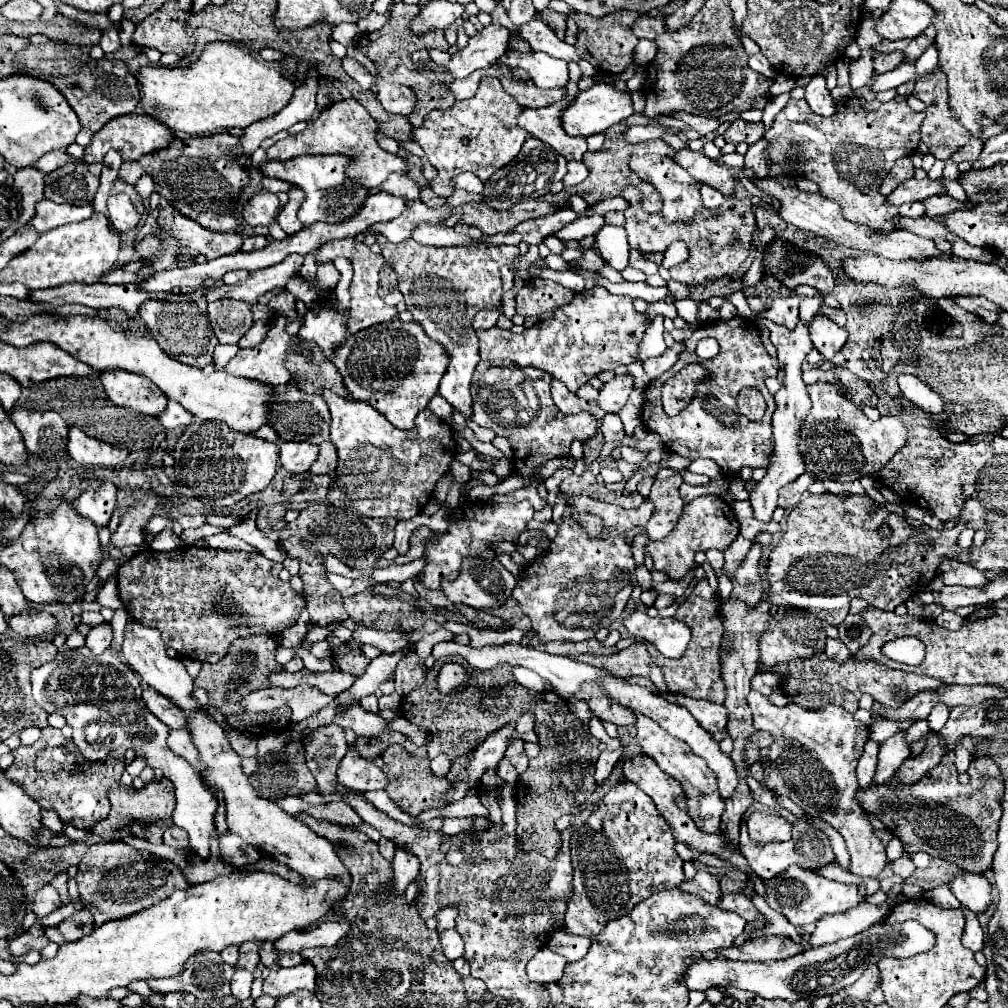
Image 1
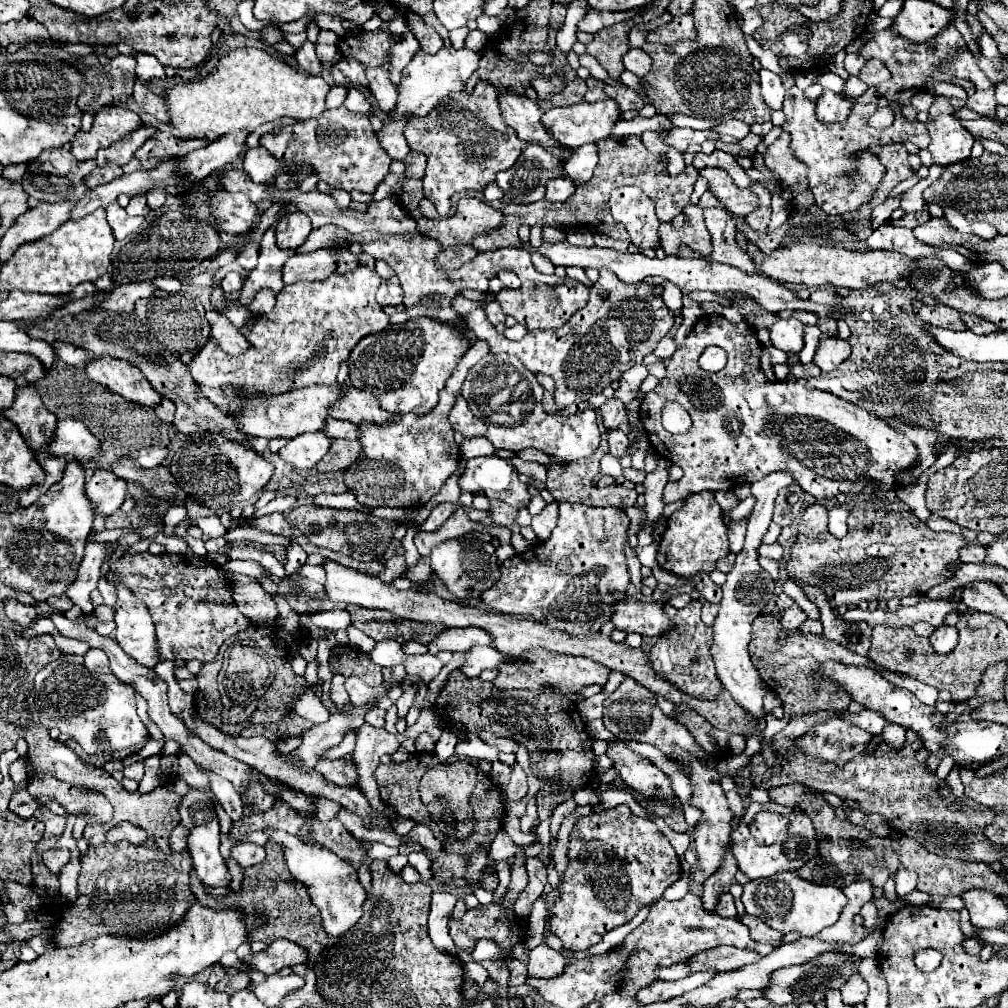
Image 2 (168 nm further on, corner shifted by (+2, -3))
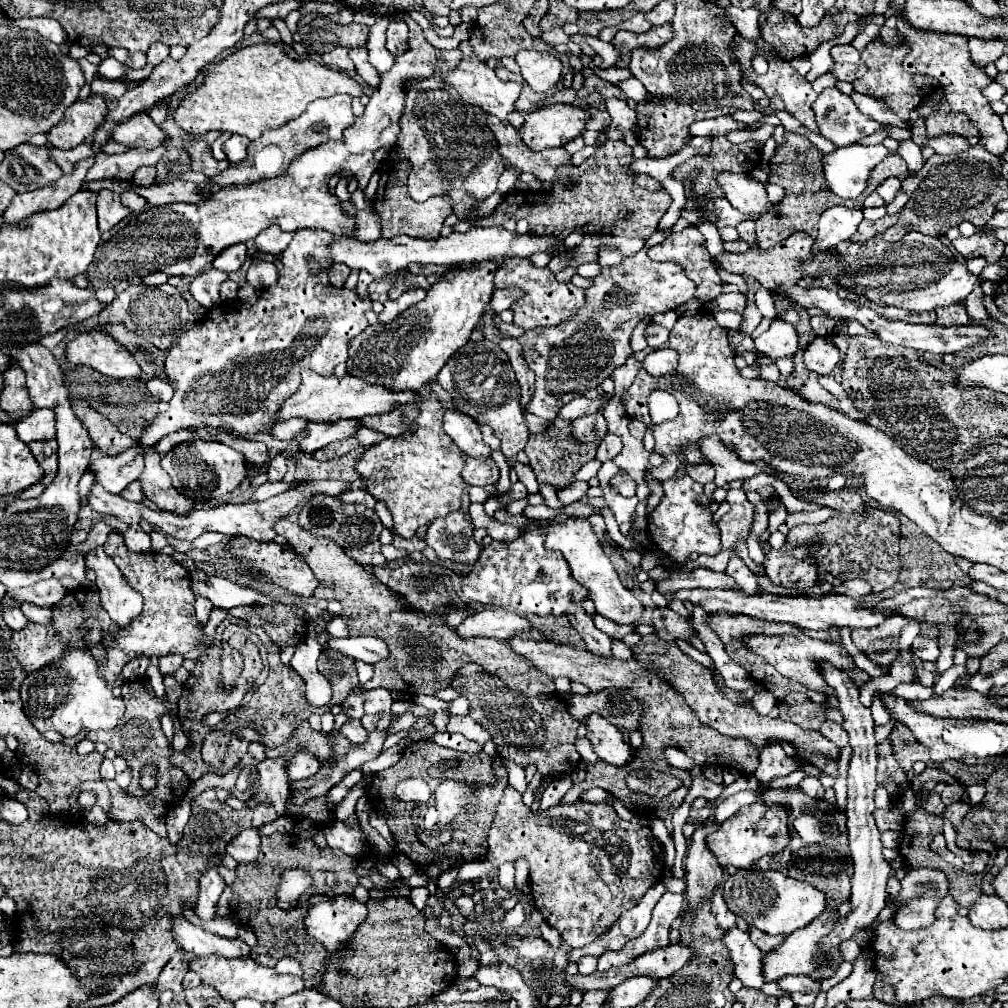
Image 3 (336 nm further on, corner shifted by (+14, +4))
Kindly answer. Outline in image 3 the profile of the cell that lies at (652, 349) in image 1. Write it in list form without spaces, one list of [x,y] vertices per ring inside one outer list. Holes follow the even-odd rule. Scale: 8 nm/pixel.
[[[650,322],[646,328],[644,328],[644,338],[646,338],[646,342],[648,342],[648,346],[650,348],[662,348],[666,342],[668,342],[668,330],[664,328],[664,326],[658,326],[658,324],[654,324],[654,322]]]

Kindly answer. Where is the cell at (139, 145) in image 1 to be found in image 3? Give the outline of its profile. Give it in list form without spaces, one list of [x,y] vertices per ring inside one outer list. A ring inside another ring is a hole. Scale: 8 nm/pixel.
[[[90,94],[86,102],[74,102],[74,108],[66,112],[62,124],[56,124],[48,134],[48,142],[52,148],[70,150],[86,140],[104,124],[108,114],[108,106],[104,96]]]

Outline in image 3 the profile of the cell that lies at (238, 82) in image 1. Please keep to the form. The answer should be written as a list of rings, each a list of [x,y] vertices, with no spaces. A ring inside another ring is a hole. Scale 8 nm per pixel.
[[[262,42],[238,48],[224,60],[208,64],[202,84],[180,100],[180,106],[174,110],[174,120],[190,134],[218,130],[256,140],[262,130],[278,128],[298,118],[312,100],[338,92],[362,96],[360,84],[346,74],[314,60],[292,60],[278,44]]]

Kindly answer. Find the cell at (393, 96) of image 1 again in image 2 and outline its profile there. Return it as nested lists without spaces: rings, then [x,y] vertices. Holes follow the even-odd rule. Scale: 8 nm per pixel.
[[[370,67],[366,69],[366,77],[368,77],[368,87],[372,91],[372,95],[376,97],[376,103],[380,107],[380,111],[388,113],[398,99],[398,89],[396,85],[388,79],[388,69],[384,67]]]

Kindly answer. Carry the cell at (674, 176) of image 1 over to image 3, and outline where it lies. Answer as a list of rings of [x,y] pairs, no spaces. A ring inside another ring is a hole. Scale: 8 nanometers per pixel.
[[[688,226],[688,228],[684,228],[682,232],[672,232],[662,244],[652,246],[652,248],[648,250],[648,256],[650,256],[652,260],[656,260],[656,262],[666,262],[666,260],[678,262],[678,264],[684,268],[686,276],[690,276],[690,280],[694,280],[694,284],[698,286],[696,300],[700,300],[700,302],[710,302],[710,300],[714,300],[716,296],[722,294],[722,280],[720,280],[720,276],[716,274],[716,268],[714,268],[714,264],[712,264],[712,260],[710,260],[708,250],[706,250],[706,240],[704,240],[702,232],[698,230],[698,226]]]

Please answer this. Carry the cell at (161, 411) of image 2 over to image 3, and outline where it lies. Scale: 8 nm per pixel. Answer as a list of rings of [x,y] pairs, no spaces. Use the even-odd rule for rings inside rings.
[[[150,378],[146,382],[146,388],[150,392],[150,396],[158,402],[170,402],[170,396],[172,396],[172,386],[164,380],[158,380],[158,378]]]

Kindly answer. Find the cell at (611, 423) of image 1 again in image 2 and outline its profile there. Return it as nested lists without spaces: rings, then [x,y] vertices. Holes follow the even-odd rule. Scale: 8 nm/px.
[[[612,429],[608,433],[608,443],[610,443],[610,455],[614,455],[618,459],[626,455],[626,449],[630,445],[630,441],[622,429]]]

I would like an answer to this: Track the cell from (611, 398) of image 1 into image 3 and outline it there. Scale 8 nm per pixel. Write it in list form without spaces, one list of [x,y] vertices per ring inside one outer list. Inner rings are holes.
[[[600,412],[586,414],[586,416],[578,418],[578,420],[574,420],[572,426],[574,426],[572,434],[580,442],[594,442],[594,444],[598,444],[602,440],[602,436],[608,432],[606,420],[604,420],[604,416]]]

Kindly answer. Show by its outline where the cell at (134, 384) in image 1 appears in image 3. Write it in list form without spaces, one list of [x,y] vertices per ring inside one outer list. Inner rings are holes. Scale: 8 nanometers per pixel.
[[[96,330],[84,332],[68,342],[66,358],[72,364],[82,364],[98,370],[108,378],[140,378],[142,370],[130,352],[110,336]]]

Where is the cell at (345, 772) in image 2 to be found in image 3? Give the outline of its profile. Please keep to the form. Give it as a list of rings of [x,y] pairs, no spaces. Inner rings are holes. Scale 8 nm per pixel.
[[[302,752],[302,754],[298,754],[298,756],[294,756],[294,758],[290,760],[290,768],[288,768],[288,772],[290,772],[290,782],[302,780],[302,778],[310,778],[310,776],[316,774],[318,770],[320,770],[318,758],[316,758],[314,754],[310,754],[310,752]]]

